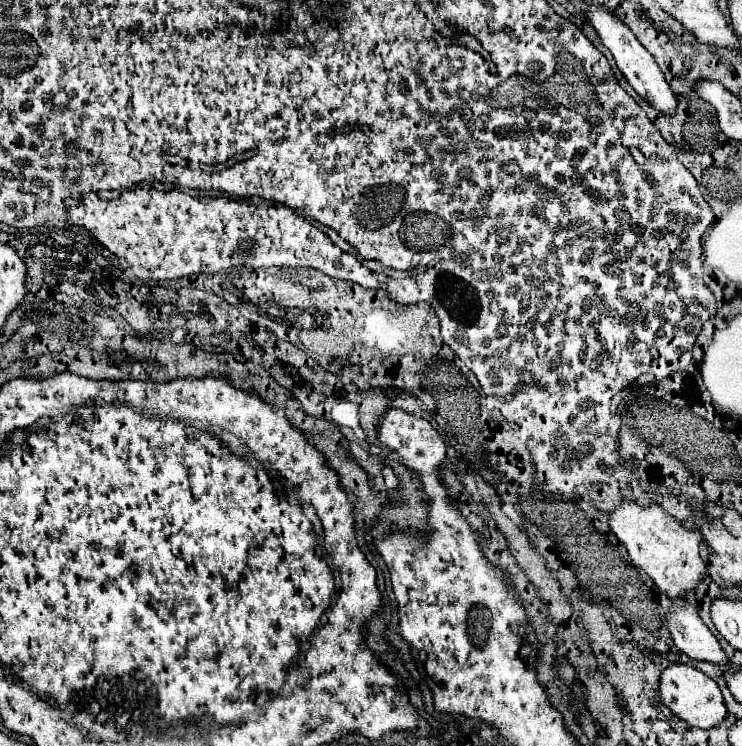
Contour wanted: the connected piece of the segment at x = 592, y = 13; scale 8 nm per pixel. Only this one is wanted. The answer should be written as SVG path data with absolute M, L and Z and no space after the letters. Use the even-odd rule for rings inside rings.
M590 6L588 10L588 18L592 22L592 26L596 28L602 44L612 52L618 70L624 74L624 78L628 80L628 84L638 92L640 98L644 98L652 108L656 108L658 112L672 116L676 112L676 94L672 92L670 84L664 78L664 72L660 70L660 66L656 64L656 60L652 58L652 54L638 42L638 38L632 34L632 30L628 30L628 26L624 26L614 14L608 14L608 10L604 10L602 6Z

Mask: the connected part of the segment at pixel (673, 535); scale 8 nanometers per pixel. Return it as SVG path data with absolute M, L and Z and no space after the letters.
M624 500L620 508L610 514L610 528L626 546L634 566L644 570L668 598L686 598L708 574L708 562L700 556L702 534L676 522L656 502L648 508L640 508L636 502Z

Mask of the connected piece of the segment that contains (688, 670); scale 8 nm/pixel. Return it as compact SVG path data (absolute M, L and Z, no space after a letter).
M672 664L664 670L662 678L660 678L660 696L662 702L684 722L688 722L690 726L696 728L714 728L718 726L724 718L726 718L726 706L724 706L724 698L720 688L716 686L716 682L712 678L708 678L704 672L692 668L692 666L684 666L684 664Z

